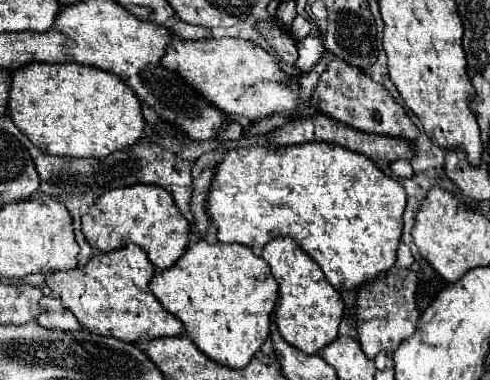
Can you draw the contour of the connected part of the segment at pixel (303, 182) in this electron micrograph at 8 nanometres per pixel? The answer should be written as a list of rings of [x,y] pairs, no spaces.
[[[326,142],[228,150],[214,168],[212,188],[206,200],[206,212],[218,226],[216,238],[220,242],[236,242],[258,250],[278,236],[288,236],[320,266],[326,280],[336,290],[356,290],[394,266],[396,248],[402,236],[404,208],[406,194],[396,180],[380,172],[370,158]]]

